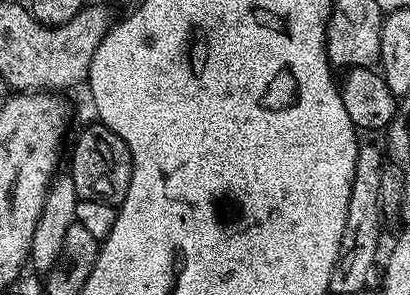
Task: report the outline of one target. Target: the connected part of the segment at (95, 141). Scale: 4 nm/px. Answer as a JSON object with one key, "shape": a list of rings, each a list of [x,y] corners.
{"shape":[[[100,124],[85,126],[73,142],[73,155],[68,155],[67,176],[75,184],[75,192],[80,200],[99,200],[103,204],[120,206],[127,196],[131,184],[133,161],[127,144],[111,128]]]}

